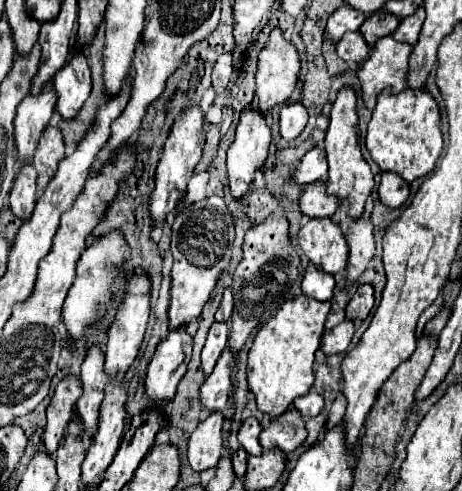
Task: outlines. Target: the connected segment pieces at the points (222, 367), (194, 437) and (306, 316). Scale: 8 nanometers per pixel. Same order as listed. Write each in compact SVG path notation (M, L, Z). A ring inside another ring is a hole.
M222 353L212 375L200 387L202 409L216 413L224 411L228 403L228 391L232 391L232 375L236 373L236 355Z
M208 415L204 423L188 439L188 463L192 471L202 473L210 467L216 467L220 459L220 431L222 431L224 415Z
M308 265L300 289L304 295L286 301L278 309L278 313L260 327L248 351L248 387L256 397L258 409L262 413L268 413L270 417L282 415L290 407L290 403L296 397L306 395L314 383L314 351L320 345L324 321L330 311L328 301L332 299L334 291L334 277L324 275L324 271L316 271L316 267ZM306 295L312 299L308 299Z

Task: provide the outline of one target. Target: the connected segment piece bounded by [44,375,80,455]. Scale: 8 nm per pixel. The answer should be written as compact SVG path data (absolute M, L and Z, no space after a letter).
M68 375L56 385L56 391L46 409L48 423L44 429L44 447L50 455L56 451L64 435L64 429L72 419L78 397L80 397L80 379L76 375Z

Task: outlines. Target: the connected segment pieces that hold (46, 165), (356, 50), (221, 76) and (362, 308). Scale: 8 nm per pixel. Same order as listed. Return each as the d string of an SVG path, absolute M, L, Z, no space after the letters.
M48 125L38 139L38 149L34 153L34 167L38 171L38 189L44 189L52 175L56 173L58 161L64 157L64 141L58 127Z
M360 31L348 33L348 35L344 35L344 39L340 39L340 43L336 43L338 57L342 57L350 65L362 63L368 57L368 51L370 51L370 47L364 41L364 37L360 35Z
M232 53L220 55L218 61L216 61L216 65L214 65L214 71L212 71L212 87L214 87L216 93L222 93L228 87L232 71L234 71Z
M368 283L358 285L356 293L352 295L352 299L346 305L346 317L352 319L352 321L354 319L362 321L362 319L368 317L372 307L374 307L374 289L372 289L372 285L368 285Z

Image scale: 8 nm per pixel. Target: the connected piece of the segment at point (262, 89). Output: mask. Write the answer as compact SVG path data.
M274 29L270 35L270 41L258 55L258 71L256 71L256 105L262 115L268 115L276 105L282 105L292 95L300 71L300 57L296 47L284 39L280 29Z

